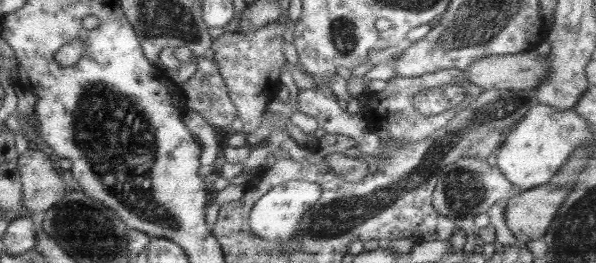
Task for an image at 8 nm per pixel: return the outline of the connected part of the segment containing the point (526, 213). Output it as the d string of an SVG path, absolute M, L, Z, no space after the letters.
M546 183L508 199L503 211L504 222L519 244L544 235L570 191L567 187Z

